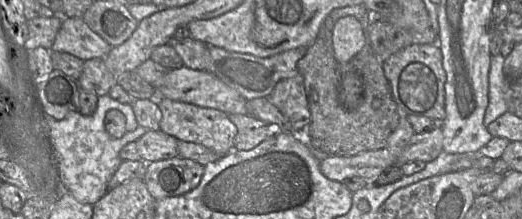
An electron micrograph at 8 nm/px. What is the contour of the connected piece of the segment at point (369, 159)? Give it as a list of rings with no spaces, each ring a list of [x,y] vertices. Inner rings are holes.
[[[400,112],[399,123],[383,148],[348,157],[328,156],[320,161],[321,172],[339,182],[351,177],[374,181],[384,170],[399,164],[401,153],[415,134],[406,116]]]

